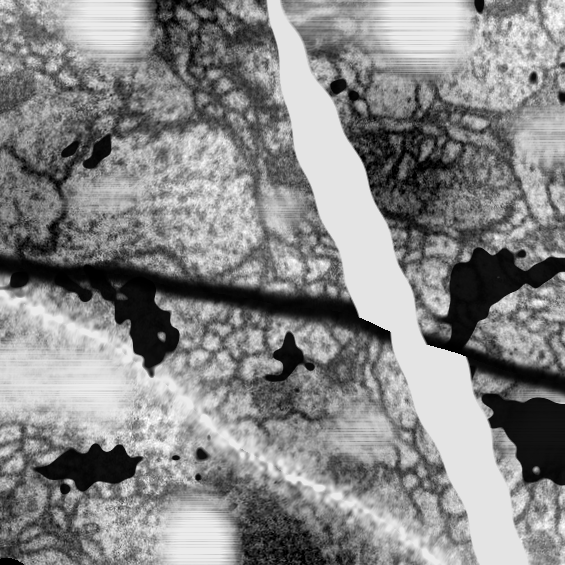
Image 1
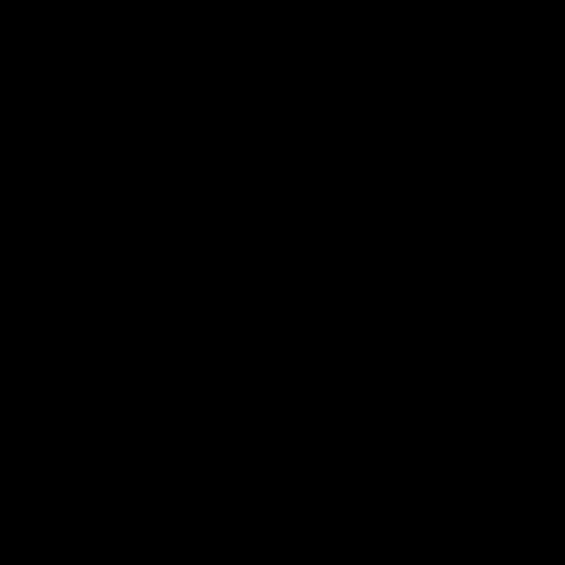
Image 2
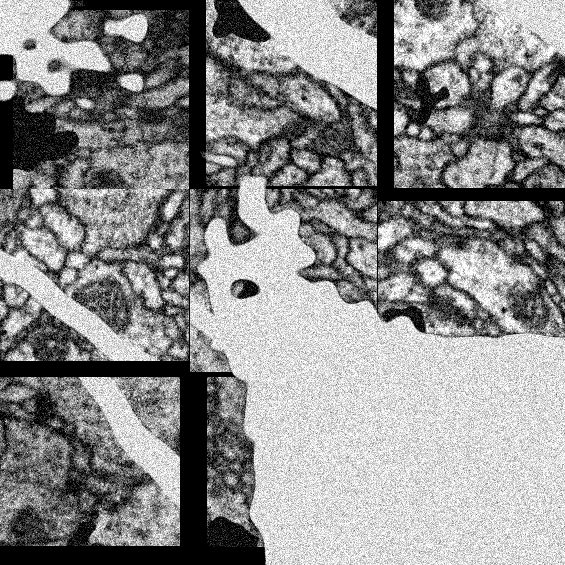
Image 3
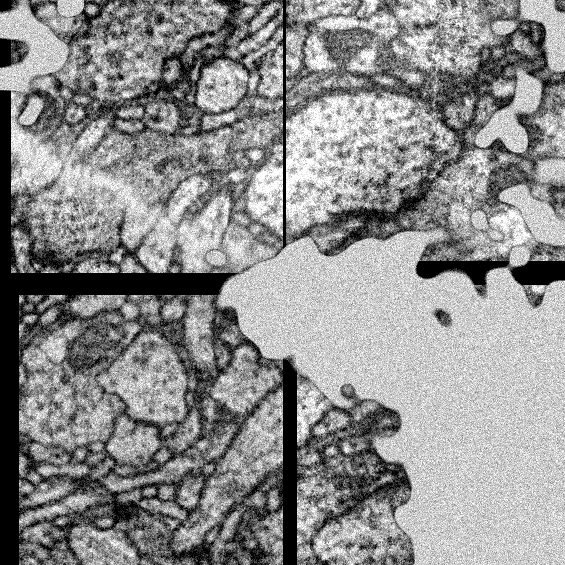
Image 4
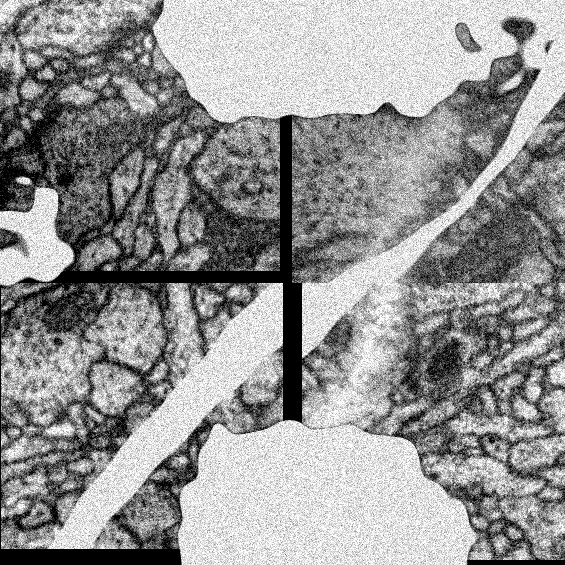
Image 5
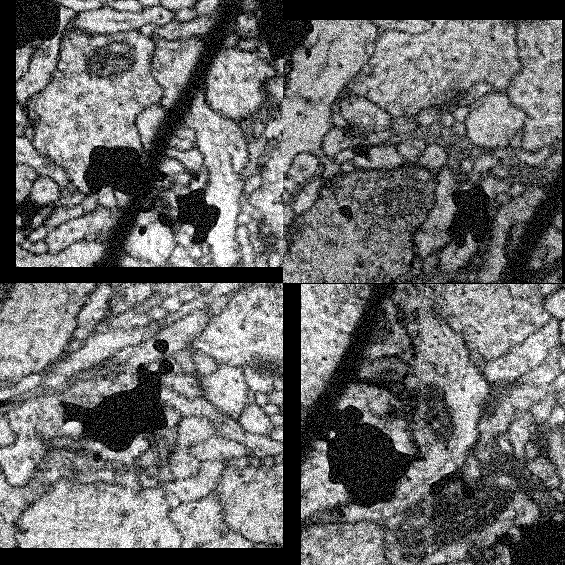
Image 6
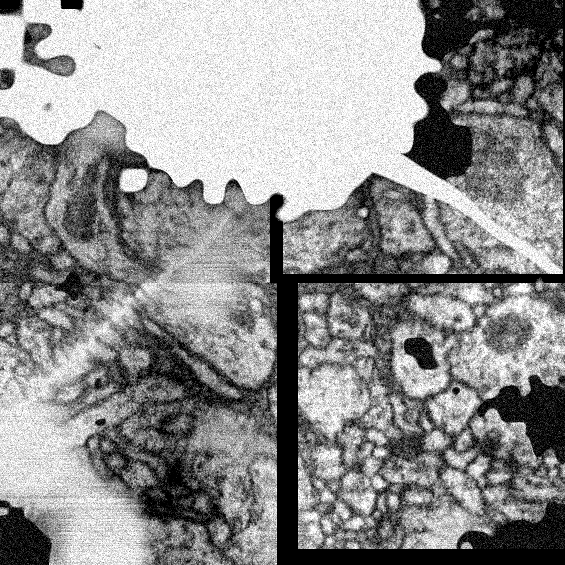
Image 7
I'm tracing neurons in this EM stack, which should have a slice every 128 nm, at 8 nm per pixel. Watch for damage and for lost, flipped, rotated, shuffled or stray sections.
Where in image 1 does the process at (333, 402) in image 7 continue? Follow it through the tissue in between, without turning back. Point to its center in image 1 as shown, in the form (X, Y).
(308, 332)

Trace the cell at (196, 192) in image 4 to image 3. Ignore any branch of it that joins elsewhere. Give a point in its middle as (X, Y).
(42, 189)

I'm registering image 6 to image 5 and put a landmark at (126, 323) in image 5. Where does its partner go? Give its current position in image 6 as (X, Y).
(175, 74)

